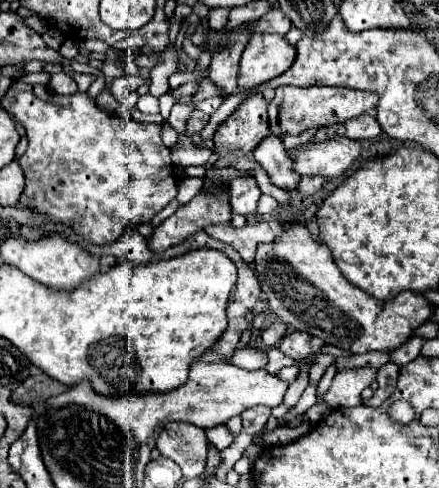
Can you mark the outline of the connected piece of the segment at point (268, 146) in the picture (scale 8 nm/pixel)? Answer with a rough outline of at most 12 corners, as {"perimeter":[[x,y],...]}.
{"perimeter":[[279,137],[263,139],[253,157],[271,183],[293,191],[301,177]]}

